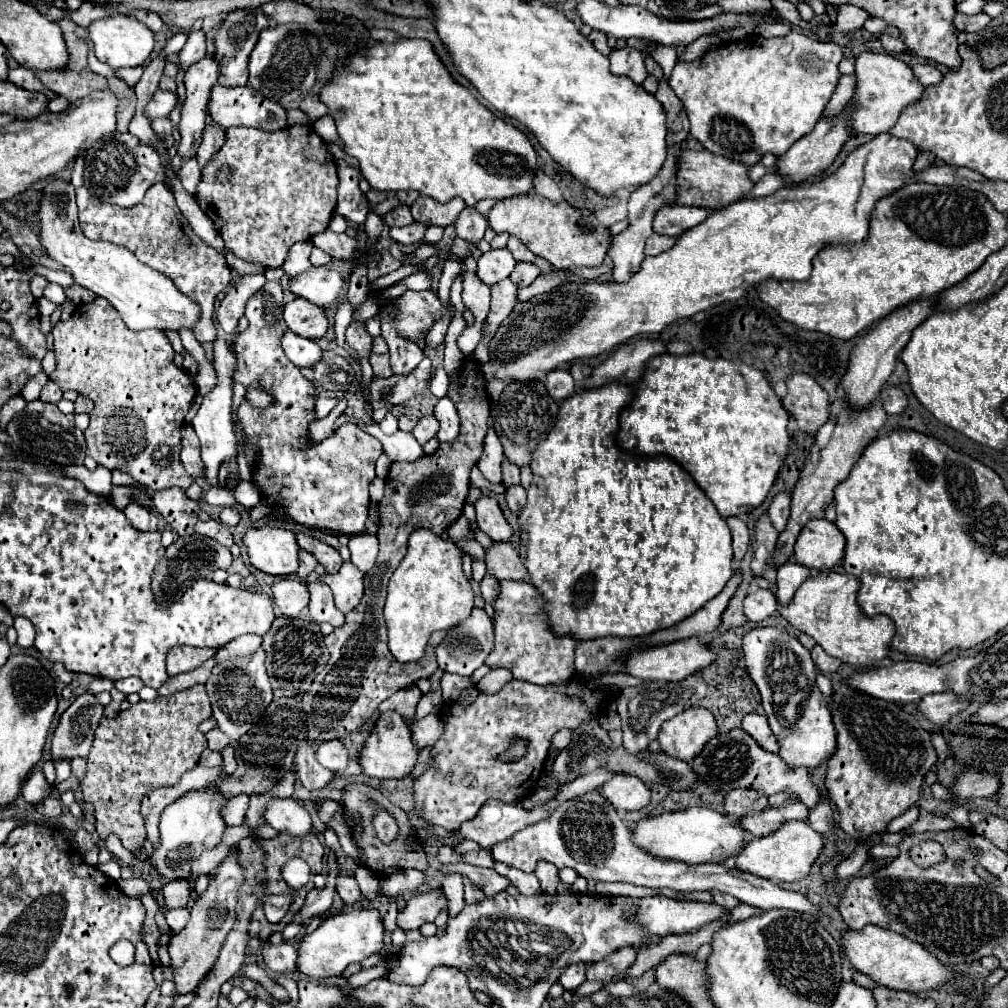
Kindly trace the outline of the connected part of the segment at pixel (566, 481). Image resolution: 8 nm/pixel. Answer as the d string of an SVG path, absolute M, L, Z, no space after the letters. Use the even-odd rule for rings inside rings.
M610 381L600 389L584 389L576 391L568 397L558 411L550 441L538 445L532 453L530 469L534 473L534 483L528 489L528 503L524 511L518 515L518 523L524 531L528 531L528 553L524 565L530 573L530 583L542 593L546 601L546 613L550 617L550 625L556 633L574 633L578 639L598 639L598 637L638 637L650 635L660 629L668 629L682 619L690 617L698 609L702 609L710 599L714 599L734 575L732 571L732 537L726 519L714 509L714 503L702 493L696 481L686 473L676 461L666 455L658 457L640 457L626 453L618 445L618 429L620 429L620 413L630 405L630 397L634 397L634 389L630 385L620 385L618 381Z

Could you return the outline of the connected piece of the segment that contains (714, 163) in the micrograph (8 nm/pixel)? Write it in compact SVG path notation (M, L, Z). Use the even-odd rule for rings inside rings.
M686 149L680 155L680 163L678 163L678 205L704 207L706 211L708 209L714 211L714 209L720 209L720 207L734 203L742 195L748 195L752 187L754 187L754 181L748 175L748 167L738 163L738 161L730 161L728 157L714 155L706 149L704 151Z

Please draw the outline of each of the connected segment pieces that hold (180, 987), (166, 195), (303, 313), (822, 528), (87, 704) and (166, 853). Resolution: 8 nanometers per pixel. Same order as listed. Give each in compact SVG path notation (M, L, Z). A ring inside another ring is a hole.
M234 851L218 865L218 871L212 877L212 883L194 901L188 925L180 933L174 933L168 943L168 953L172 957L174 983L178 993L194 991L196 985L202 981L202 977L212 969L214 961L218 959L222 941L226 939L226 935L230 933L236 921L236 903L240 895L238 889L242 885L244 885L244 867L238 861L238 851Z
M164 183L152 185L146 191L144 199L132 209L120 209L116 205L100 203L96 197L90 195L86 187L76 189L76 203L80 211L80 227L88 239L122 245L130 249L142 263L170 277L184 295L188 295L202 307L202 319L194 327L196 339L200 343L216 339L216 327L212 321L214 299L218 293L228 289L230 267L222 255L218 255L212 247L208 247L200 237L194 235L188 221L180 213L174 195L168 191Z
M302 297L286 303L284 321L288 323L288 329L292 333L306 339L320 339L328 331L328 319L324 309L318 309L318 305L310 301L302 301Z
M812 519L806 523L794 545L794 561L808 569L828 571L844 559L846 539L834 523Z
M84 693L62 713L60 723L52 737L52 759L88 757L94 731L104 717L104 705L98 703L94 693Z
M222 773L216 781L208 783L204 789L192 789L168 805L160 817L160 847L152 853L152 867L168 879L186 879L190 877L190 865L200 857L202 851L218 847L224 837L226 821L222 817L222 807L226 807L228 797L220 793L220 785L226 779Z

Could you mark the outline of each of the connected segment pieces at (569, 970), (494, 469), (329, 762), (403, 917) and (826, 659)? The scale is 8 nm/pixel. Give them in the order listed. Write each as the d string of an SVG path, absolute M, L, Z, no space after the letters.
M572 963L572 965L568 965L568 967L564 969L562 977L560 977L562 987L568 989L568 991L576 989L576 987L582 985L584 981L586 981L586 975L584 975L584 965L582 965L582 963Z
M488 429L484 437L484 453L478 459L478 469L494 485L502 483L502 461L504 461L504 449L500 445L500 439L494 433L494 429Z
M332 739L320 745L320 749L316 751L316 759L330 771L344 771L350 763L350 753L338 739Z
M430 887L428 891L416 893L412 899L408 899L406 909L398 913L398 927L404 931L418 929L428 921L436 921L442 909L448 909L444 891L440 887Z
M814 645L810 653L812 653L812 659L814 659L816 667L818 667L822 673L834 673L834 671L838 671L838 669L840 669L840 665L842 665L842 661L840 661L840 659L830 657L826 651L822 651L822 647L820 647L820 645Z

